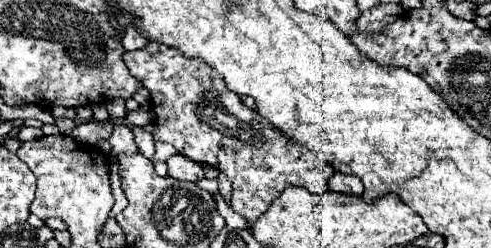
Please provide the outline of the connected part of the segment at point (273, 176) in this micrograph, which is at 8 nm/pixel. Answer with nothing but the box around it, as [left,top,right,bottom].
[125,41,333,225]

